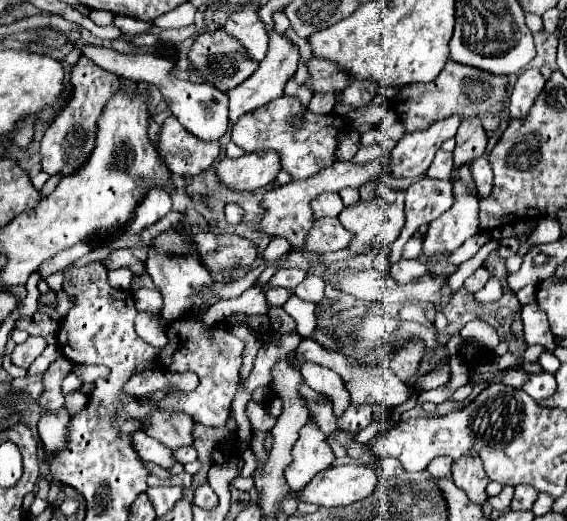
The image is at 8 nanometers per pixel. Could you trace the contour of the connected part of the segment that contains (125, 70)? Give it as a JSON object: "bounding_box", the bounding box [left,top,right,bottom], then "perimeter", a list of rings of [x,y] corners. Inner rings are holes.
{"bounding_box":[82,45,228,141],"perimeter":[[[84,45],[82,53],[98,67],[104,71],[110,71],[118,77],[132,79],[136,83],[152,83],[160,89],[164,95],[164,101],[168,103],[172,115],[196,137],[204,141],[218,141],[226,129],[228,129],[228,97],[220,89],[214,89],[210,83],[194,83],[176,79],[172,75],[174,64],[168,58],[154,57],[148,53],[120,53],[112,47],[102,47],[102,45]]]}

